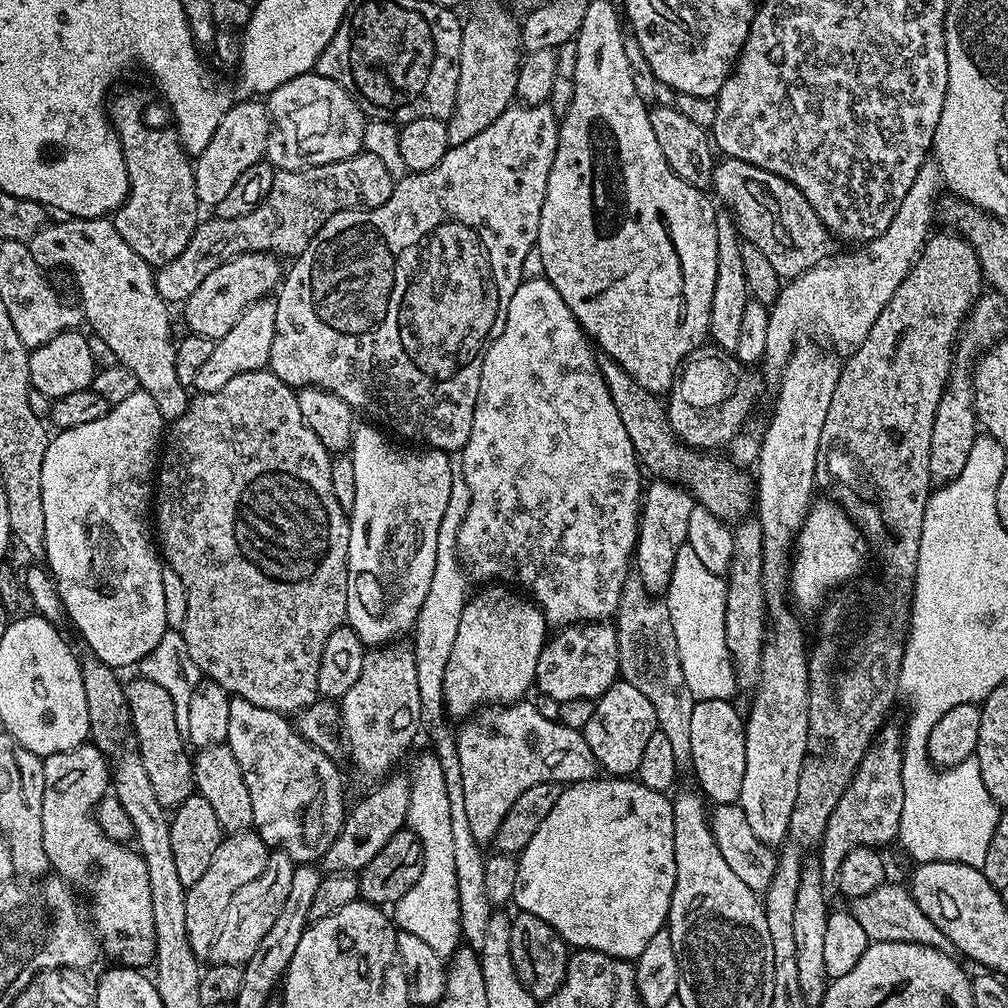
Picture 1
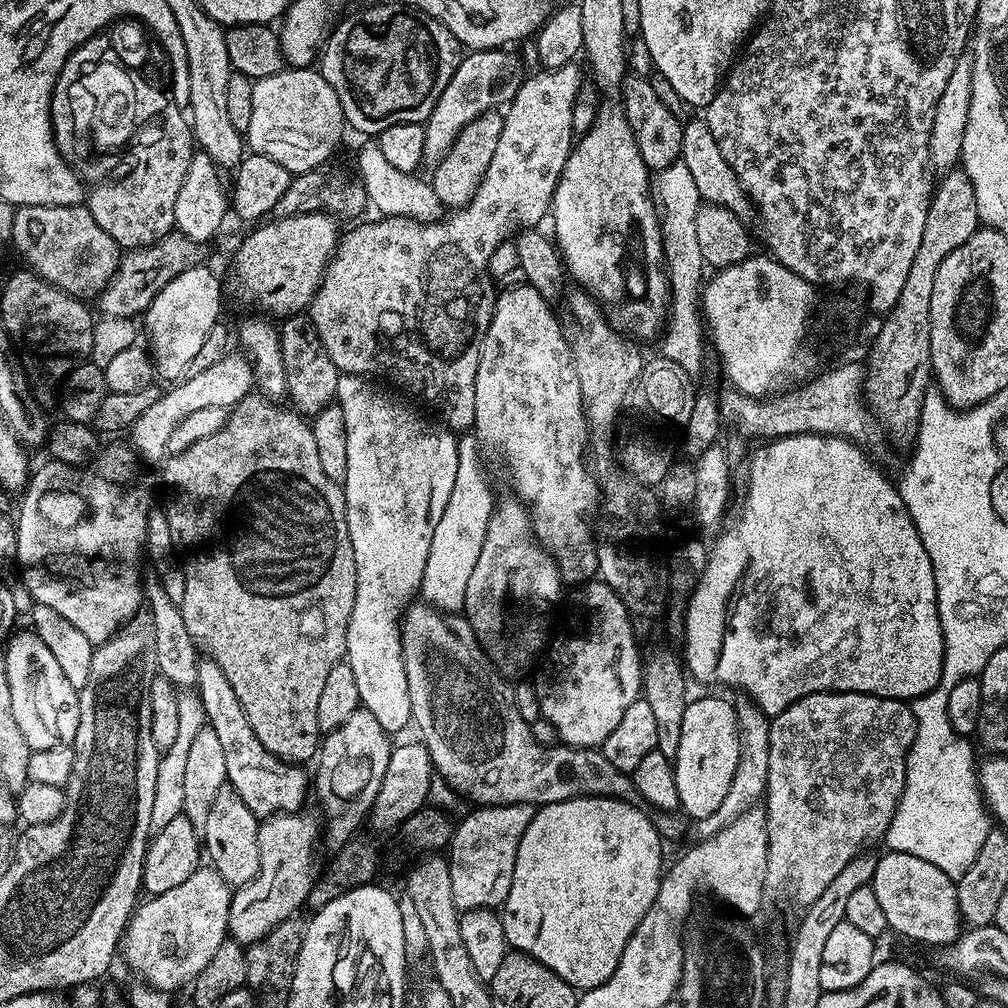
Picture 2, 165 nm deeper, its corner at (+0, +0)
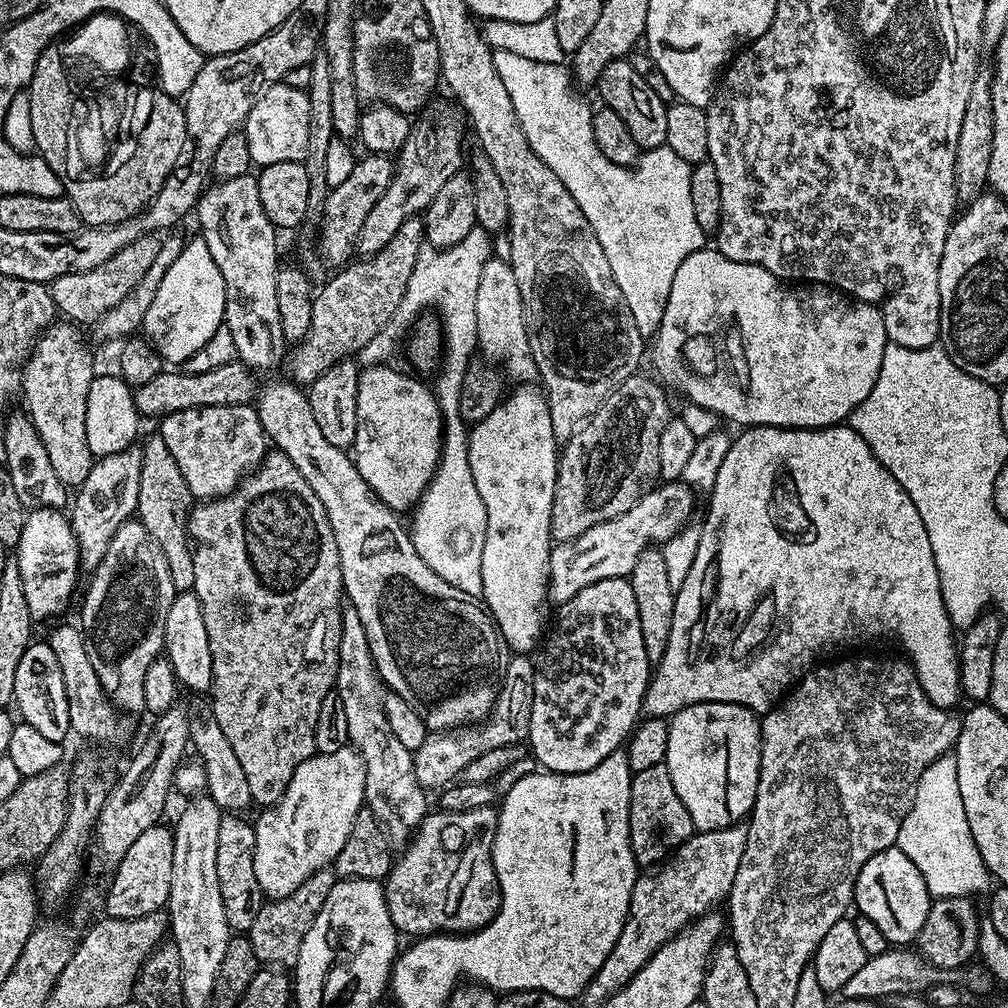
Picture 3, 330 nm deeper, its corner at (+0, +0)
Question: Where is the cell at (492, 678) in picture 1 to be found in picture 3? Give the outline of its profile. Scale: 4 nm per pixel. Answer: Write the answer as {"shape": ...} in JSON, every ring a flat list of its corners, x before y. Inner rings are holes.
{"shape":[[524,382,516,386,514,394,508,398,505,397,500,405,491,411,479,423,473,425,469,431,468,438,468,455,470,461,470,472,474,477,474,486,478,489,478,494,482,497,483,505,486,506,487,522,486,522,486,542,482,542,482,566,480,573,482,574,482,597,483,607,486,609,489,616,492,618,492,623,499,630,504,638,504,643,509,649,516,654,531,653,531,648,541,643,542,633,544,628,544,604,549,603,548,599,548,563,550,562,550,554,552,553,553,538,552,538,552,506,555,496,555,488,557,484,558,459,560,455,559,445,554,438,554,428,551,425,550,410,547,397,541,392,539,387,532,387,531,383]]}

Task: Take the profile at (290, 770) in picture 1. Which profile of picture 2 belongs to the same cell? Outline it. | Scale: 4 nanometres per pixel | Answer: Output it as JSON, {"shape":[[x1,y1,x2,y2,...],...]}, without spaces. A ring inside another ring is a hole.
{"shape":[[204,658,198,666,198,678,194,691,200,696,205,706,207,727,218,734,218,742,222,742,222,755,226,758,227,783,231,784,238,798,250,806,250,810,258,818,267,818,282,812,298,812,305,807,304,799,310,796,310,776,303,772,296,762,279,760,254,734,242,706,238,702,238,694,226,682,226,674,218,667,218,662]]}

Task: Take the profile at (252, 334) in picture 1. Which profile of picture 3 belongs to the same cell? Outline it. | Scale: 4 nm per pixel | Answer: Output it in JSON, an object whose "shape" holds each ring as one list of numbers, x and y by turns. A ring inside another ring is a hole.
{"shape":[[133,446,109,456,101,456,86,474,86,482,78,486,77,494,71,501,70,523,72,533,80,546,80,562,85,569,95,570,106,554,110,538,128,519,136,516,138,486,142,483,142,447]]}

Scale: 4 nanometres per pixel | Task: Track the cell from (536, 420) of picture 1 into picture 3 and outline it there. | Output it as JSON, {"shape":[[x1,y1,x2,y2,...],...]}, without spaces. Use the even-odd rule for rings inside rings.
{"shape":[[490,259,482,268,482,278,478,278,478,298,474,301,474,314,478,322,476,343,479,351,493,356,488,357,493,361,504,360,503,371,508,371,516,379,514,381,531,381,536,376,536,363,528,355,522,294,518,294,518,281,514,279,514,270,507,259]]}

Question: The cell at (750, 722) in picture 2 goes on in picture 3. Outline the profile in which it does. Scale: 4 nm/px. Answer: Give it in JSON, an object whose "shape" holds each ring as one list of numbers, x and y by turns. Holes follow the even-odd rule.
{"shape":[[743,823,731,824,729,828,719,828,709,832,696,832,681,848,672,853,670,859,659,865,655,870,647,874,640,874,636,877,636,885,630,894,630,910,626,922,622,926,622,934,618,934,618,942,614,950,602,962,598,974,584,989,583,999,588,999,596,1006,603,1005,608,997,613,996,638,970,650,962,650,958,666,942,670,942,684,928,687,928,692,921,717,907,716,903,727,901,728,891,734,886,734,874,738,874,738,866,742,866,742,854,746,850,746,838,748,837,747,827]]}

